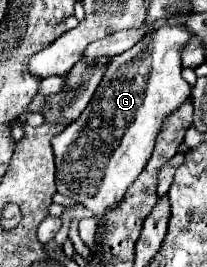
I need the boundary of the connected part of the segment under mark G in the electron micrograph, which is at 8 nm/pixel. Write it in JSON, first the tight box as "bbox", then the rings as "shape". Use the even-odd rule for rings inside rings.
{"bbox":[51,26,191,220],"shape":[[[163,26],[161,30],[149,30],[149,34],[141,42],[137,42],[137,46],[133,46],[125,54],[115,56],[113,62],[109,62],[105,78],[101,80],[101,86],[97,88],[93,102],[89,102],[89,106],[73,124],[69,124],[63,132],[59,132],[51,140],[57,166],[55,172],[57,192],[93,210],[97,220],[103,220],[105,210],[109,206],[121,202],[129,184],[133,184],[133,180],[141,174],[147,160],[151,158],[155,138],[165,118],[173,110],[177,110],[181,102],[189,98],[191,86],[181,78],[181,56],[179,56],[181,44],[185,44],[189,38],[191,38],[189,30],[181,30],[179,26],[175,28]]]}

